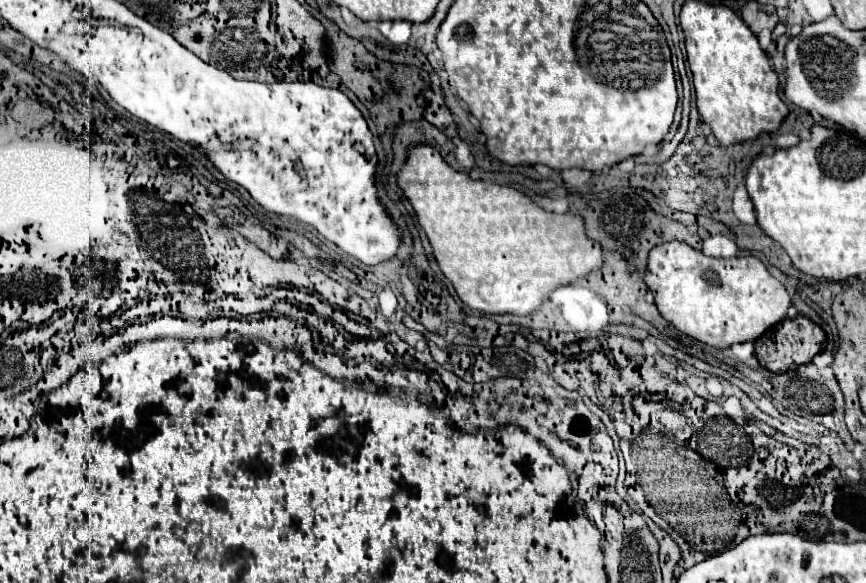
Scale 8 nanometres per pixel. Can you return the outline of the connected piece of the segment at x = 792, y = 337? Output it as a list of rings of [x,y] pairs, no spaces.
[[[797,315],[795,319],[783,319],[777,325],[773,325],[769,331],[765,331],[755,341],[755,355],[765,369],[773,373],[785,373],[789,369],[797,369],[799,365],[811,363],[811,359],[817,353],[825,351],[825,343],[827,343],[825,331],[819,325],[815,325],[811,319]]]

